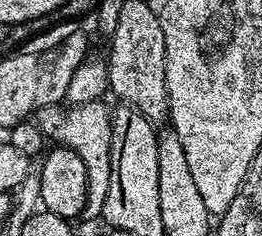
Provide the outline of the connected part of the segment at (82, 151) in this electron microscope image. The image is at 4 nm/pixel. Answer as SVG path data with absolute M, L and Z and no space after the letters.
M106 101L90 102L80 106L71 106L63 114L63 119L59 122L58 105L46 106L39 111L37 121L41 132L48 139L54 140L58 145L69 148L81 156L81 161L85 163L85 172L89 175L85 187L85 208L82 217L102 219L105 208L105 196L109 193L109 180L113 180L113 161L111 156L111 145L113 144L113 128L111 127L111 110L106 106Z

